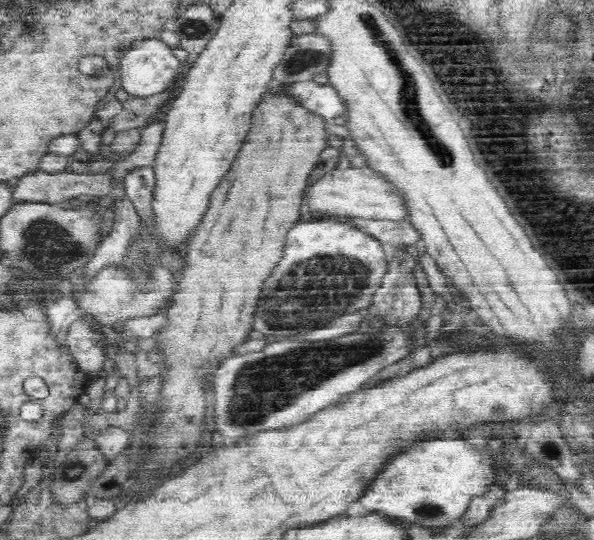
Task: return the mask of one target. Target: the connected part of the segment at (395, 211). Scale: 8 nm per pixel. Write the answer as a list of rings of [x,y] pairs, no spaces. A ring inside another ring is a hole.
[[[334,168],[325,172],[321,178],[304,188],[302,202],[313,214],[335,214],[332,218],[359,216],[377,220],[401,221],[406,219],[404,204],[400,195],[383,177],[369,168]]]

